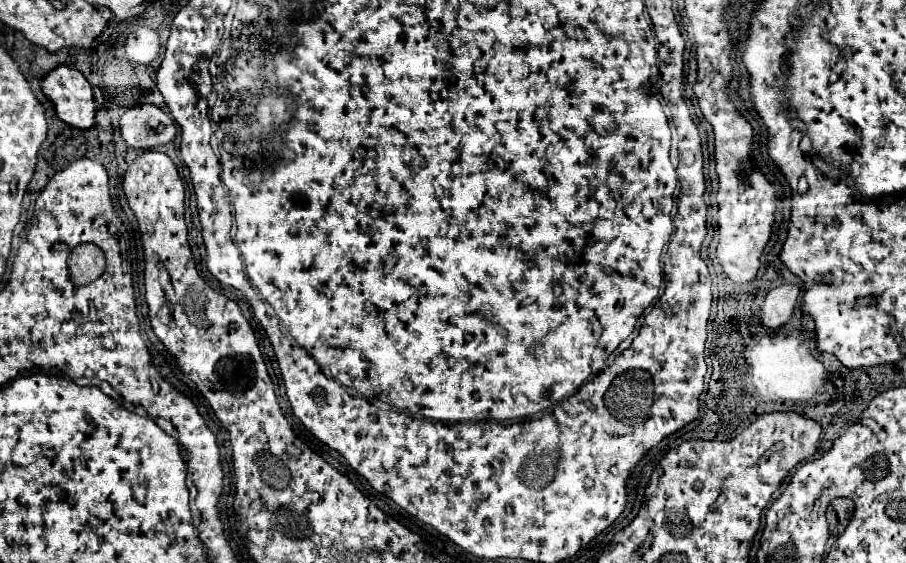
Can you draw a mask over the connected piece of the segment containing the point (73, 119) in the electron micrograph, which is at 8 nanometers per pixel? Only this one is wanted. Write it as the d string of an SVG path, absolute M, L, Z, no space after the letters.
M59 66L41 80L43 94L55 104L59 120L85 130L95 124L95 100L91 84L71 66Z

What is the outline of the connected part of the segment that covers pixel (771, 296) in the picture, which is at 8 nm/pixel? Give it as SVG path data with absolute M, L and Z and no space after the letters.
M777 286L777 288L773 288L761 304L759 324L765 326L765 328L771 328L771 330L781 328L793 316L799 294L801 292L795 286Z

